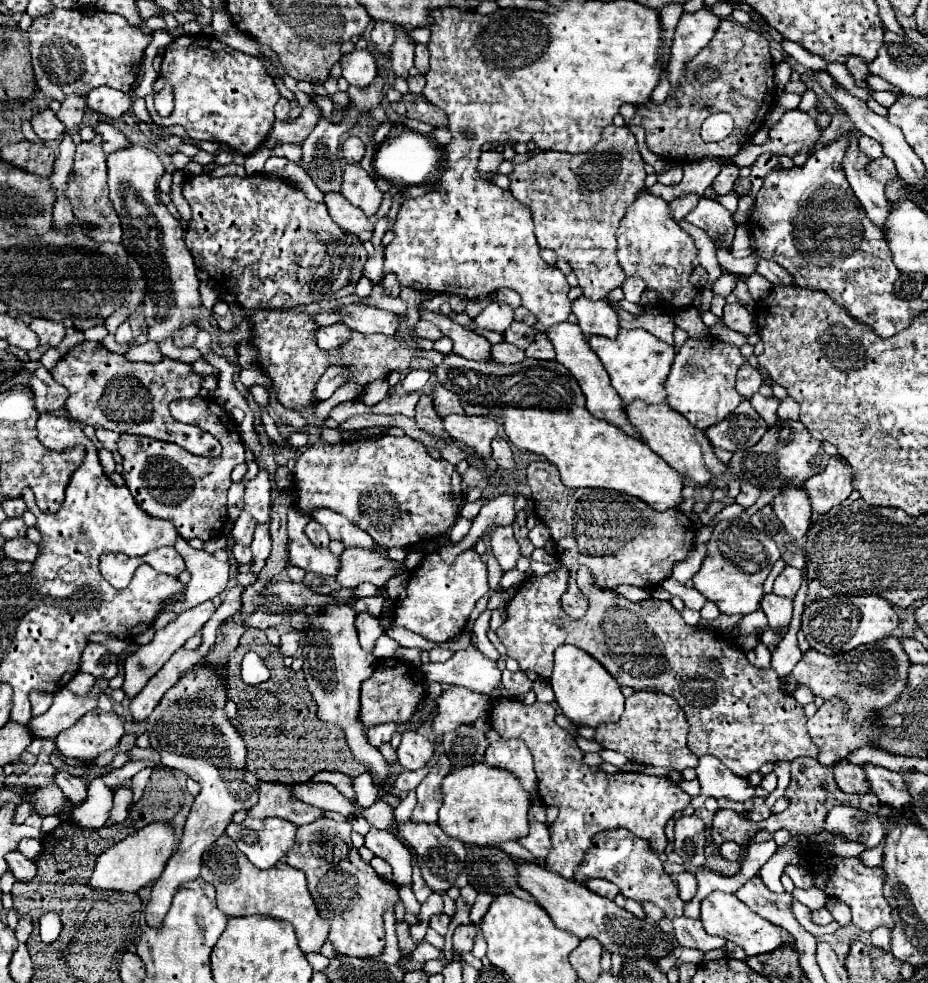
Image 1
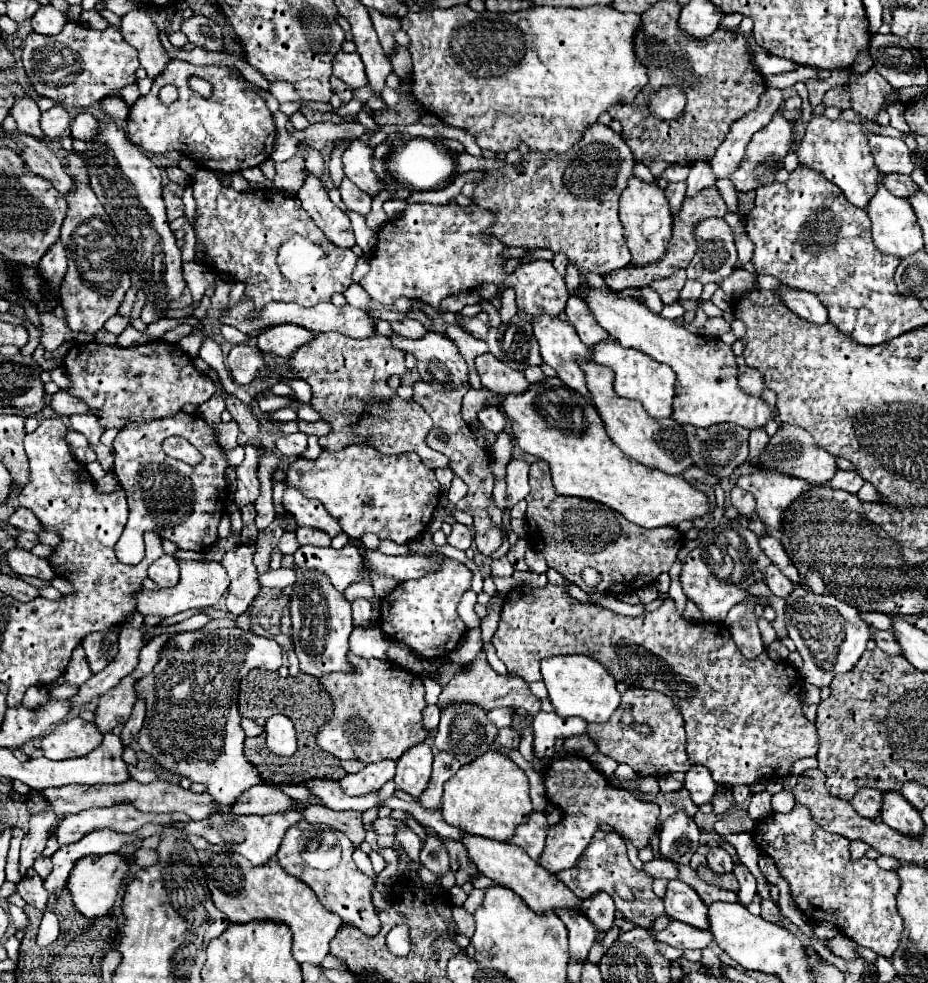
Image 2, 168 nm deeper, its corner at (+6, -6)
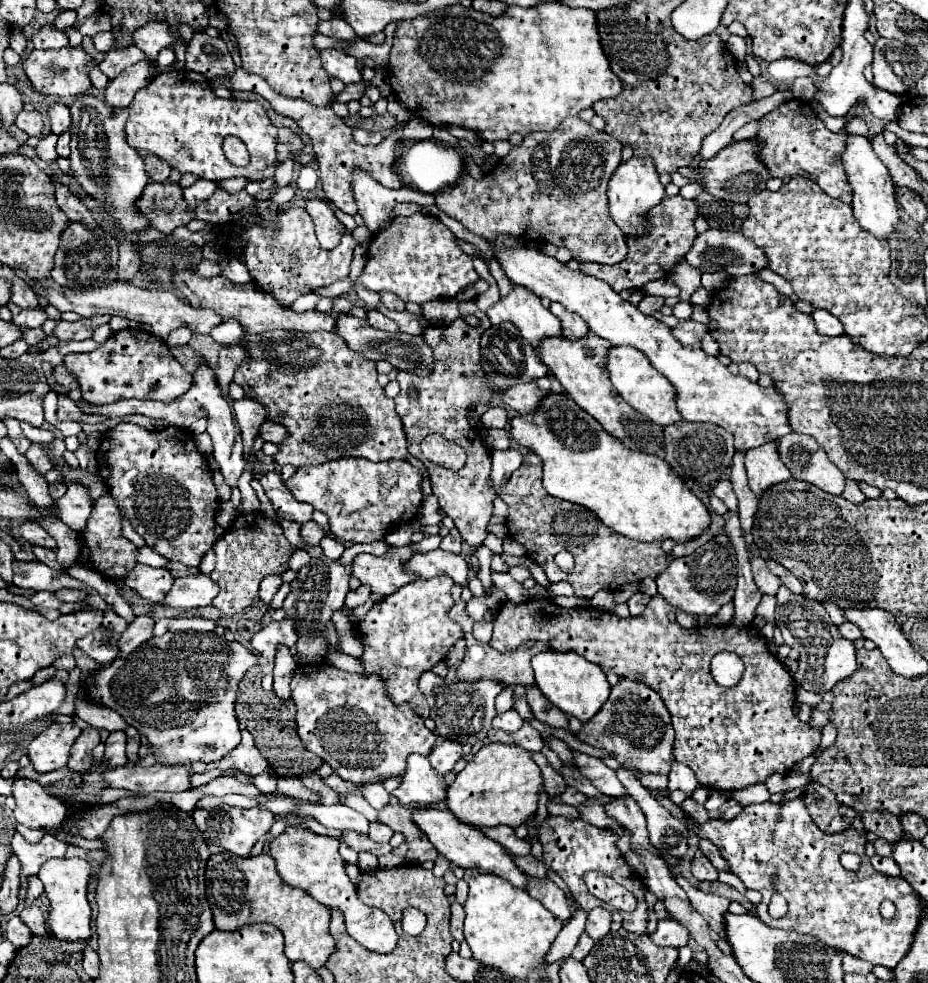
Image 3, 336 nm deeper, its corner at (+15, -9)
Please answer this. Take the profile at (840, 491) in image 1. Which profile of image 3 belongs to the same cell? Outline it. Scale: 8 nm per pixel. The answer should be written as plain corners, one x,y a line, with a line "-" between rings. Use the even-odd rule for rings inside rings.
847,481
847,485
845,485
845,489
843,489
841,497
849,499
851,503
861,503
861,501
865,501
865,495
859,491
857,481

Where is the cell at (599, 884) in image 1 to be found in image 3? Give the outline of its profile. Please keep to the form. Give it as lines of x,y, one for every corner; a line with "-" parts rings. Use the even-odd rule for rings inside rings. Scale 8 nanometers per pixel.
595,907
589,911
587,915
587,925
585,925
585,933
591,937
591,939
601,939
603,935
609,933
609,927
611,927
611,913
603,907

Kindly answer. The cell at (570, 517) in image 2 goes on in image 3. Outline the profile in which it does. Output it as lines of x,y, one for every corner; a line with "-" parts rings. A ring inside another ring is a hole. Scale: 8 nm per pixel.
527,453
523,455
521,467
497,491
497,495
509,505
509,533
525,547
527,555
543,567
549,581
569,581
575,595
591,599
601,589
617,591
625,583
639,583
647,577
657,579
657,573
665,571
665,551
661,549
659,541
637,543
609,529
593,511
549,497
541,485
541,475
541,459
535,453
-
563,549
575,557
575,571
571,575
563,573
553,561
553,557

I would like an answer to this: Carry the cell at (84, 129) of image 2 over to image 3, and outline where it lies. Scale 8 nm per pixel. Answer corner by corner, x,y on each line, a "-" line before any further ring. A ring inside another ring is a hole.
53,103
49,107
49,121
51,121
51,131
55,135
63,135
65,131
69,131
69,125
71,125
69,107
63,103

